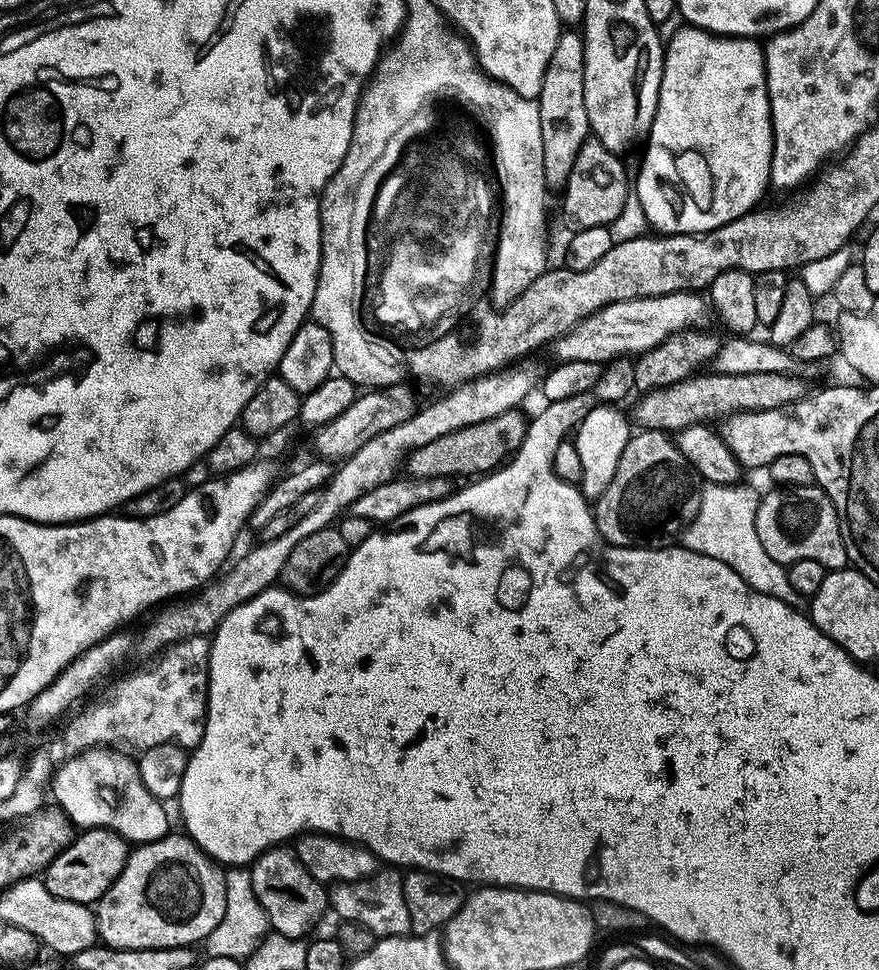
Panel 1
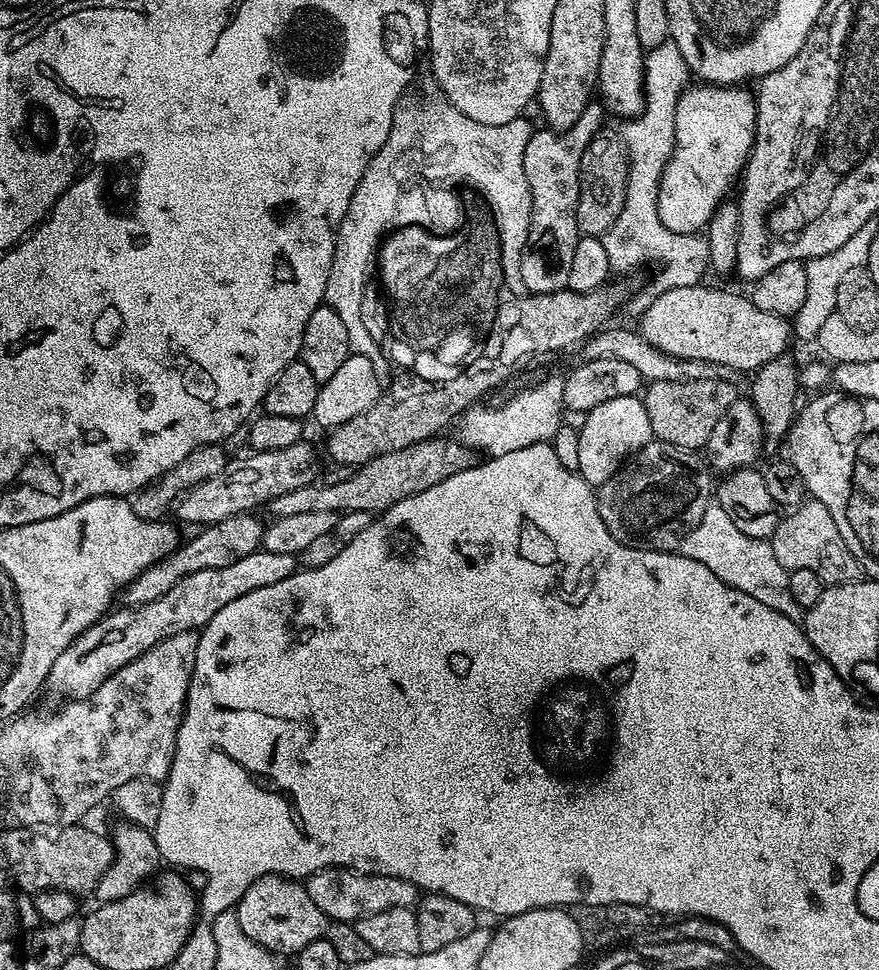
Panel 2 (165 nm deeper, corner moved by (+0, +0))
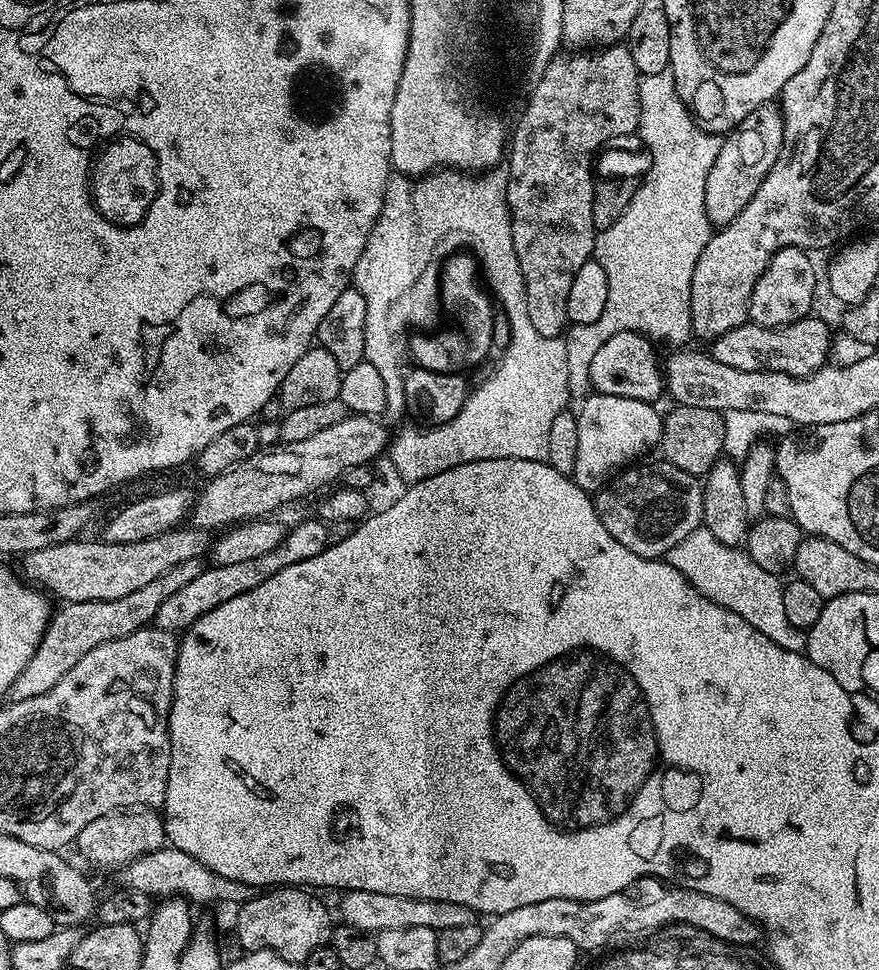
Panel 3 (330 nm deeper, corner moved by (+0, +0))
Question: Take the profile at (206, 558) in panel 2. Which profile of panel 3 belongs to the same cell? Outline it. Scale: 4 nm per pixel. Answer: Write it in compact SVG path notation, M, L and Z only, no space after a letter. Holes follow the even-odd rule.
M203 559L187 560L162 574L162 578L154 578L154 582L146 582L142 590L134 590L134 594L126 594L126 598L113 600L95 600L94 602L74 602L64 604L51 613L48 629L40 639L39 646L27 662L25 670L15 679L9 692L9 699L16 703L26 698L38 697L46 693L94 646L102 646L102 642L114 642L118 638L126 638L126 634L134 634L134 630L147 628L156 619L156 612L170 598L170 594L178 594L186 582L194 582L198 574L202 574L206 564Z

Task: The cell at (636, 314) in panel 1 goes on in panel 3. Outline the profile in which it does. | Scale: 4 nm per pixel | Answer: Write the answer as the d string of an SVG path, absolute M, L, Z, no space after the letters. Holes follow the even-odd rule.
M816 314L803 316L798 322L781 328L767 328L751 322L738 326L717 340L711 341L710 355L722 366L734 366L734 370L762 370L781 372L791 376L809 376L829 363L834 332Z

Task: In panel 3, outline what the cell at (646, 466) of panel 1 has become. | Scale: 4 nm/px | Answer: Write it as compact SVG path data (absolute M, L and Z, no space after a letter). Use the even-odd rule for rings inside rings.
M659 463L653 468L625 467L594 496L596 513L610 538L647 560L667 557L670 546L678 546L678 542L701 527L703 521L701 481L686 474L686 470L678 470L678 466Z

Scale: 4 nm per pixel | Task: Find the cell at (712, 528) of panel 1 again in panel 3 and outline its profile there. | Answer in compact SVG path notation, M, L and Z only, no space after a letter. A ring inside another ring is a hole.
M701 526L695 528L686 538L682 538L682 542L678 542L678 546L670 546L666 559L668 564L674 566L674 570L678 570L678 574L687 578L705 598L738 614L746 622L750 622L750 626L754 626L763 636L770 638L778 646L782 646L782 650L804 652L807 649L807 635L801 629L792 628L790 622L786 622L786 609L782 606L784 584L780 580L781 577L775 572L762 570L762 566L758 566L758 562L750 559L747 551L741 550L739 547L723 545L717 538L714 538L710 530Z

